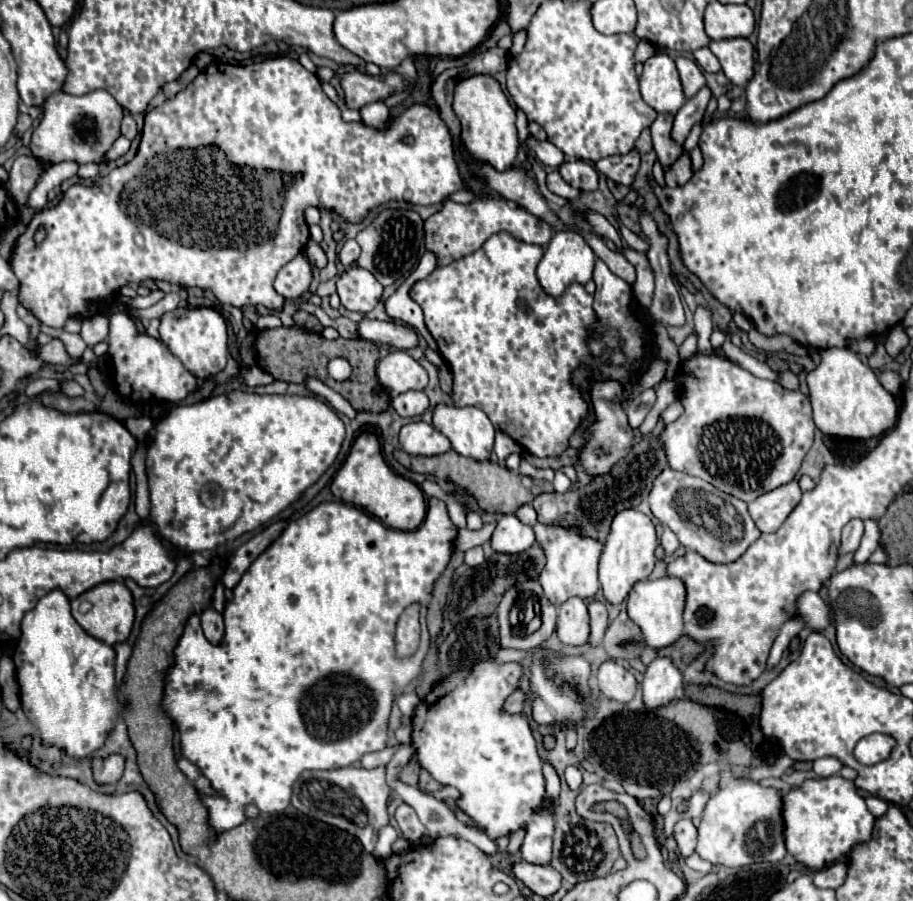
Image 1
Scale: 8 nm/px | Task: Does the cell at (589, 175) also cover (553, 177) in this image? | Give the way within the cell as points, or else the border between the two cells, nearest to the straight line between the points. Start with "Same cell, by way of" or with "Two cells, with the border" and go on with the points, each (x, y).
Two cells, with the border (558, 169), (558, 172), (560, 172), (562, 178), (568, 184), (570, 184), (570, 186), (573, 186), (574, 188), (577, 188), (581, 191)

